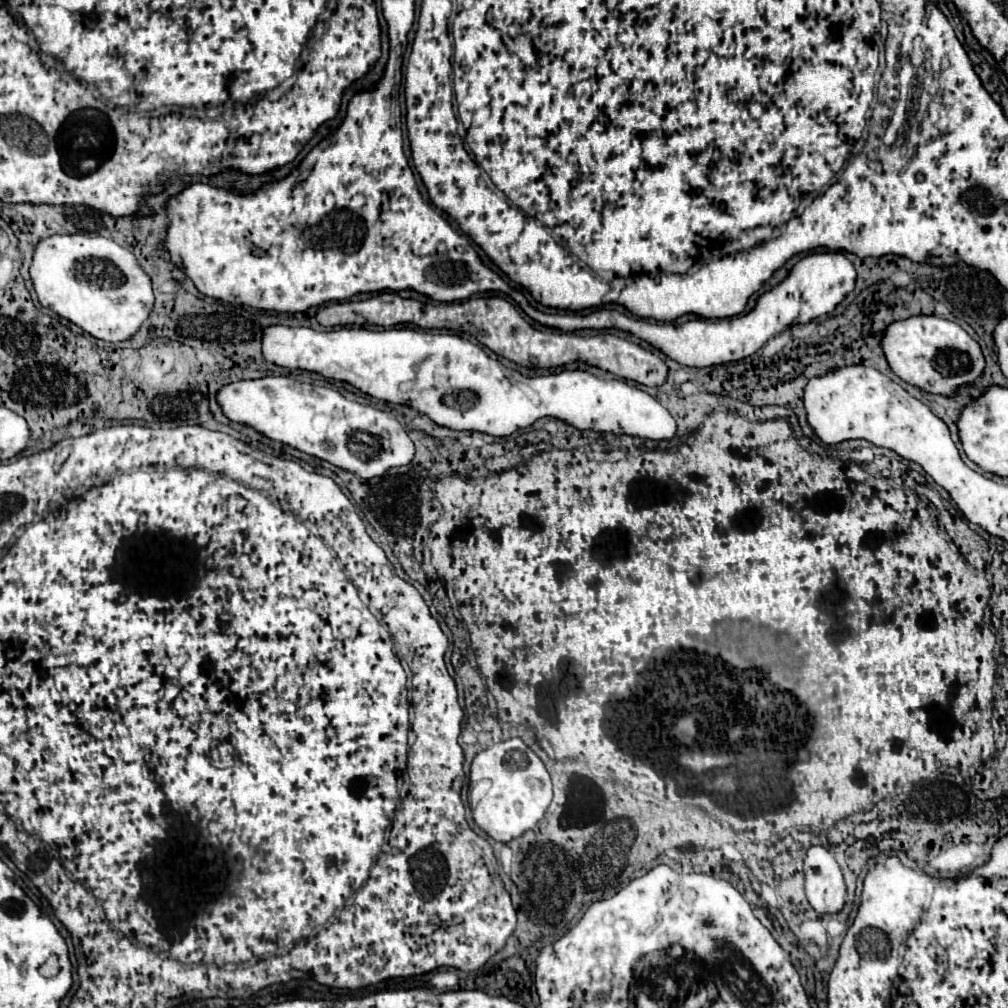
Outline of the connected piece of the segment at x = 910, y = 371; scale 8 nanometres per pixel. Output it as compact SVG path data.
M913 315L903 321L893 321L887 325L879 345L891 371L899 379L929 393L953 395L959 385L975 381L985 367L977 341L973 341L961 325L937 315Z

